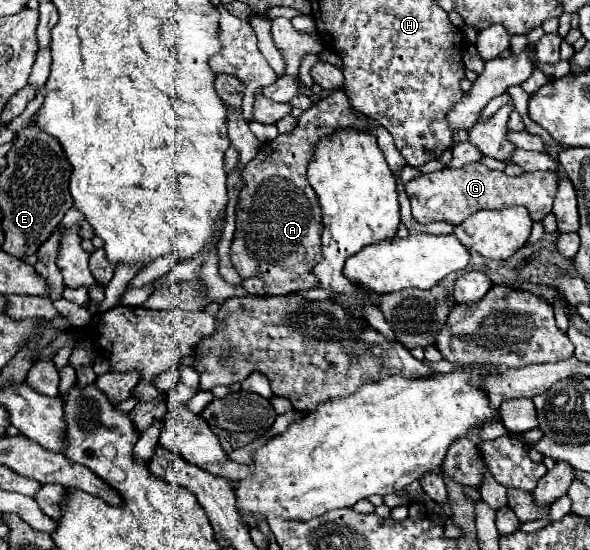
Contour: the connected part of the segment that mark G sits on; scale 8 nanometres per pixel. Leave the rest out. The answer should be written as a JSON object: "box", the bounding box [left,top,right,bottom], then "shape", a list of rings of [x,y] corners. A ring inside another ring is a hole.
{"box":[406,163,558,227],"shape":[[[466,163],[460,169],[446,167],[442,171],[420,175],[406,185],[406,193],[412,203],[414,219],[424,225],[432,221],[446,221],[456,227],[478,209],[496,209],[508,205],[522,205],[530,211],[530,217],[534,221],[542,221],[544,215],[552,211],[556,181],[558,181],[558,173],[534,171],[534,173],[522,173],[518,177],[510,177],[504,171],[492,171],[482,163]]]}

